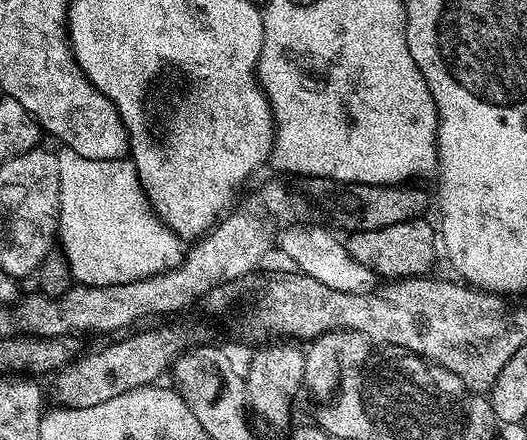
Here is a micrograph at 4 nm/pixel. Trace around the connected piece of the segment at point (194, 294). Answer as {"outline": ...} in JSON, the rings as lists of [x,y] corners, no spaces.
{"outline":[[[281,184],[259,189],[253,200],[239,208],[230,211],[212,231],[194,243],[197,245],[188,249],[185,259],[169,272],[160,272],[151,278],[115,286],[74,283],[61,297],[34,294],[35,296],[29,296],[25,301],[22,299],[16,305],[17,324],[22,328],[20,331],[42,338],[71,336],[82,334],[81,332],[121,334],[137,326],[132,324],[137,324],[148,316],[172,317],[169,316],[172,312],[181,312],[184,308],[191,307],[208,292],[209,295],[216,293],[223,285],[233,284],[244,276],[251,275],[256,270],[257,263],[268,254],[269,247],[272,244],[274,247],[281,225],[296,221],[293,219],[297,216],[297,208],[293,205],[292,194]]]}

